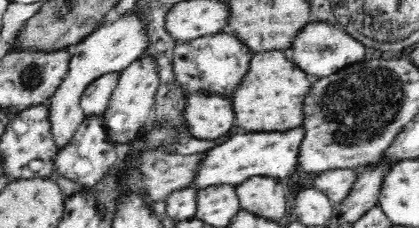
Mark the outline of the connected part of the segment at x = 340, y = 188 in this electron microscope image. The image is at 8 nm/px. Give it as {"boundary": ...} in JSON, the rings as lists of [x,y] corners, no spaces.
{"boundary":[[[330,169],[312,179],[312,187],[324,191],[330,200],[340,205],[350,195],[358,176],[358,169]]]}

